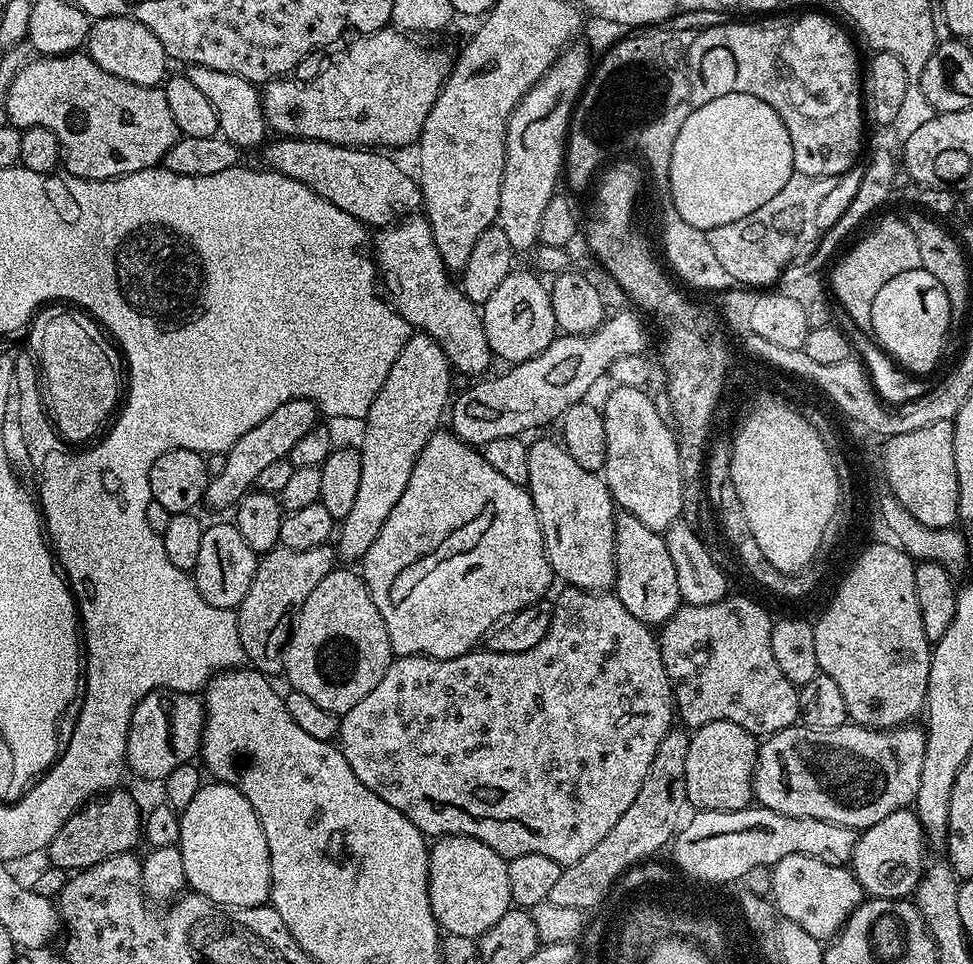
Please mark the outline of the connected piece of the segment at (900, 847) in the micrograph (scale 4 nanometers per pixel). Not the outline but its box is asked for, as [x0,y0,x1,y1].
[850,808,926,900]

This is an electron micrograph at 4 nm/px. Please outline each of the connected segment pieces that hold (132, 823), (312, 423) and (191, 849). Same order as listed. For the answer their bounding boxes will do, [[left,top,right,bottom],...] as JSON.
[[47,788,142,872],[203,400,318,509],[178,782,272,908]]

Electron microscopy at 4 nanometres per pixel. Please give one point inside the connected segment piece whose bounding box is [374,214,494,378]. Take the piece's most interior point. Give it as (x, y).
(419, 285)

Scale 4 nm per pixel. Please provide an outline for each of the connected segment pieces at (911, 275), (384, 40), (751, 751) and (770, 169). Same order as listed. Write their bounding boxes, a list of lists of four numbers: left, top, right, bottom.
[[873,267,952,377],[260,26,450,150],[686,722,757,812],[667,94,793,234]]

